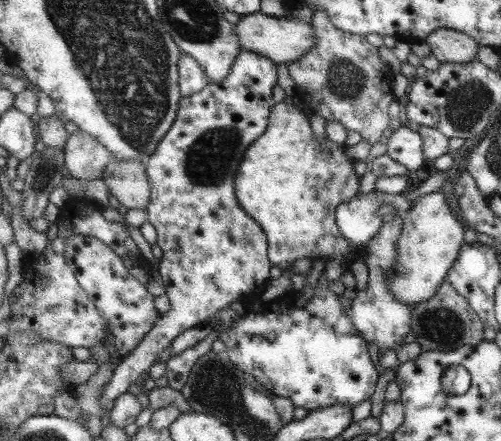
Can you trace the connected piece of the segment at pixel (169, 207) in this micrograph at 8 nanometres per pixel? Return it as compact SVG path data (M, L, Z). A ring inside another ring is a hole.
M244 48L238 51L235 56L234 62L230 65L229 73L217 83L210 83L204 89L200 89L197 93L191 94L190 96L182 97L181 108L178 109L177 121L172 126L169 134L162 139L161 145L157 149L157 153L154 156L149 157L145 163L147 167L147 174L149 175L149 181L152 186L151 203L149 208L146 210L148 214L148 220L157 228L158 242L157 244L162 248L163 256L159 261L161 278L166 288L166 294L170 297L172 308L166 315L161 316L154 326L153 330L150 330L146 334L143 342L126 358L122 358L120 364L116 368L116 373L110 384L106 386L104 395L102 395L102 414L108 412L107 406L112 402L113 407L115 402L123 397L128 396L128 388L132 384L141 384L146 381L146 373L150 370L150 367L158 362L158 354L170 348L173 340L178 338L178 334L192 328L193 326L200 325L200 322L207 321L210 316L219 310L225 309L230 302L240 301L240 298L244 294L252 294L252 292L262 291L270 280L268 275L268 268L270 268L270 261L267 257L267 242L264 231L254 222L253 218L250 218L244 210L238 206L236 194L233 191L233 180L237 173L238 163L241 161L242 153L248 149L249 144L257 140L265 133L266 125L269 122L270 108L274 102L272 101L271 92L272 87L277 84L277 67L266 55L255 53Z

